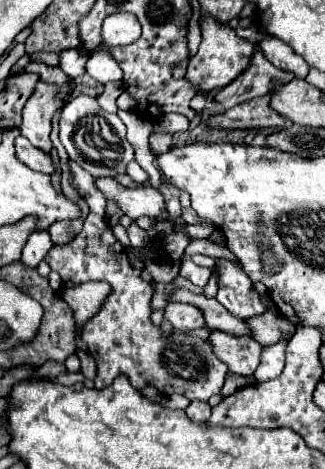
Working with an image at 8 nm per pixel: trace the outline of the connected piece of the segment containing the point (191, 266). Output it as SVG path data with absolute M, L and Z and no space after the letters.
M183 257L183 259L181 259L181 271L179 271L179 273L181 273L185 279L189 279L191 283L195 283L195 285L199 285L199 287L205 287L213 271L207 269L207 267L195 265L189 257Z

